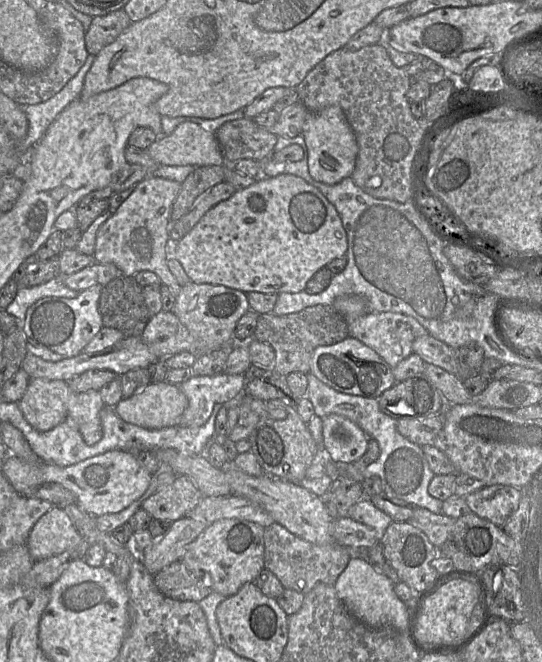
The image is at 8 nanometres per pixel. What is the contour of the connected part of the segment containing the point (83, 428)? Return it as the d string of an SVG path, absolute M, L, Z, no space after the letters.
M70 392L67 401L67 417L73 420L86 445L92 446L103 436L100 411L105 407L100 392Z

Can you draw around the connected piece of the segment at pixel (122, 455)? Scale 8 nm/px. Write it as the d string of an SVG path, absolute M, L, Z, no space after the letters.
M111 450L71 466L54 465L53 482L72 491L76 503L84 511L101 516L120 512L140 498L147 490L151 476L132 452Z

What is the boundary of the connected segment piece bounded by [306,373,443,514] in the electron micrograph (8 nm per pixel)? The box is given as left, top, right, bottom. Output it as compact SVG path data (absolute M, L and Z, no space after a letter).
M307 373L307 378L306 397L313 404L315 412L315 415L307 423L307 427L318 447L318 452L321 453L321 457L327 457L323 448L322 418L330 414L344 416L379 444L379 458L365 468L362 474L364 479L377 476L380 478L384 493L388 497L401 499L435 514L441 513L443 501L432 497L428 493L428 485L435 474L431 471L425 459L422 447L410 442L398 432L397 419L383 413L377 399L338 392L324 384L312 373Z

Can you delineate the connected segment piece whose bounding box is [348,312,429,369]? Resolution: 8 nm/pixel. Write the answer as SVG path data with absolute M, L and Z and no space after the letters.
M371 312L348 325L348 334L373 349L392 368L410 356L414 340L429 335L427 330L413 317L394 312Z

